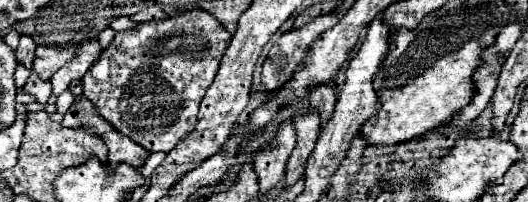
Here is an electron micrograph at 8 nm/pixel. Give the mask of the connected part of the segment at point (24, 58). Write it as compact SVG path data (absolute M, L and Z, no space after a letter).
M22 35L22 37L20 37L20 45L18 45L18 49L16 49L16 59L18 59L18 63L24 65L26 69L32 69L34 51L36 51L34 39L28 37L28 35Z

